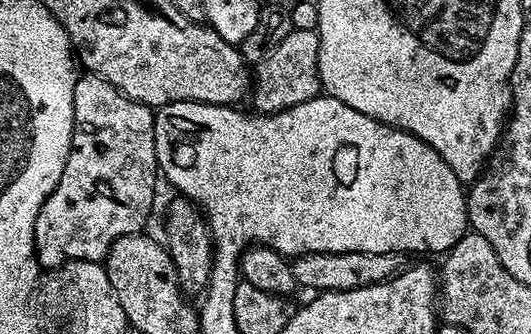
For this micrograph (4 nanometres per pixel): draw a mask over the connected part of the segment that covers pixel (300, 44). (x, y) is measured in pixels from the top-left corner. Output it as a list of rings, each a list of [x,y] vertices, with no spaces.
[[[292,30],[264,61],[260,61],[252,71],[253,110],[258,113],[283,111],[285,107],[294,107],[304,101],[312,101],[322,91],[322,82],[318,72],[318,50],[320,41],[317,30]]]

